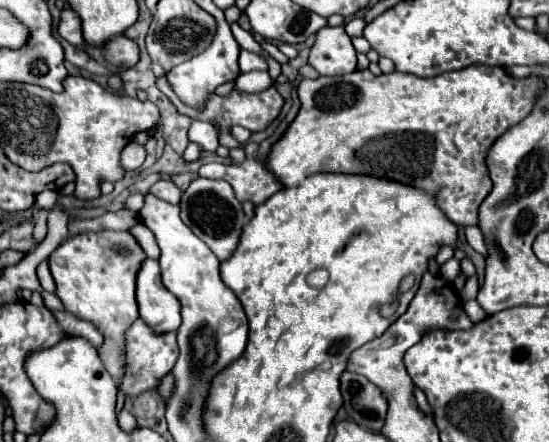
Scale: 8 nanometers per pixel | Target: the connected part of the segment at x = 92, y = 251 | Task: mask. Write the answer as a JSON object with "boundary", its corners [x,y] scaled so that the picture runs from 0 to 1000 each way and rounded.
{"boundary":[[[173,525],[122,538],[89,579],[89,606],[100,633],[100,665],[118,701],[177,738],[188,756],[180,805],[209,860],[228,855],[228,751],[253,719],[246,683],[246,615],[264,584],[235,525]]]}

